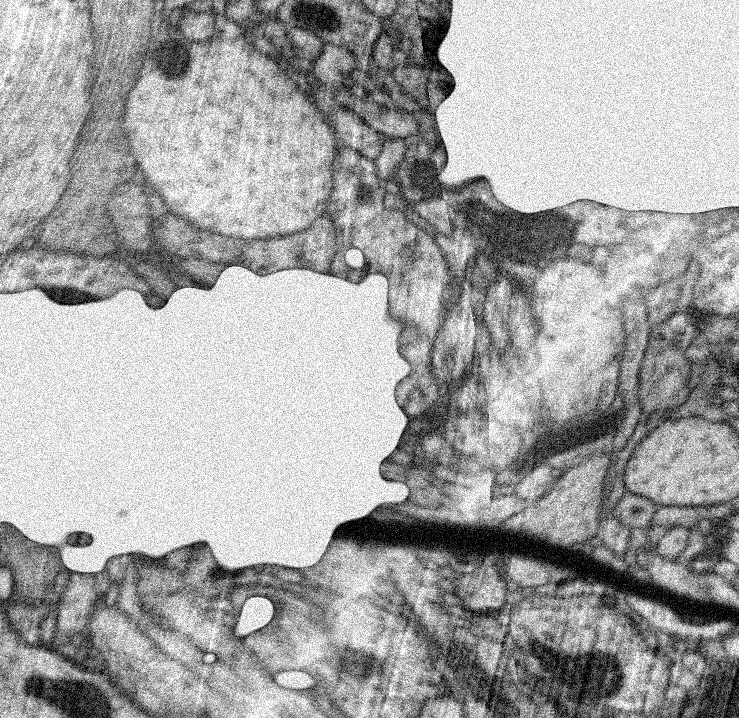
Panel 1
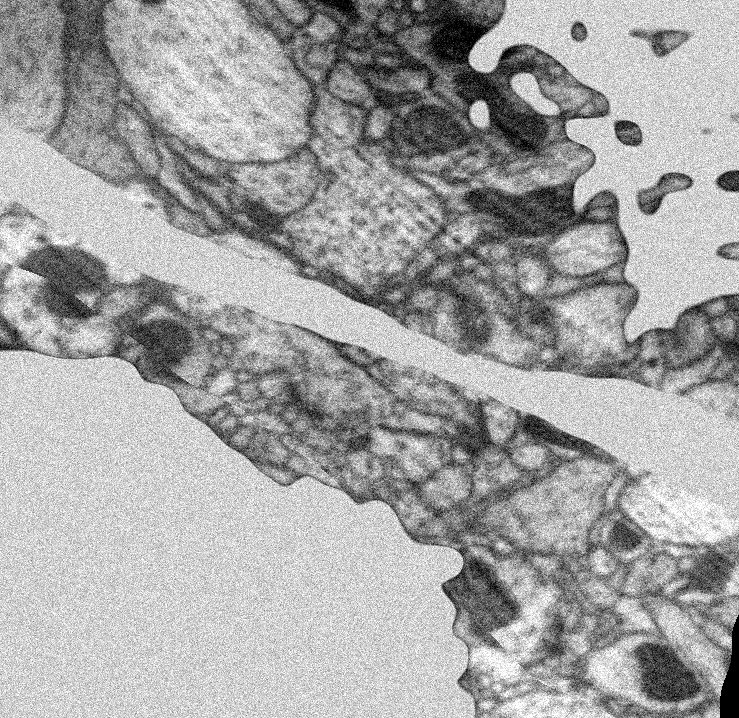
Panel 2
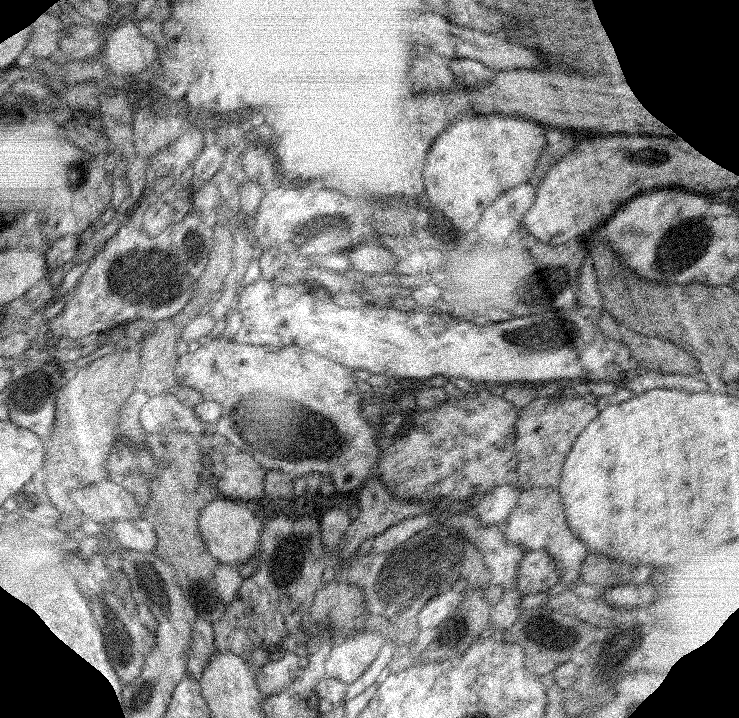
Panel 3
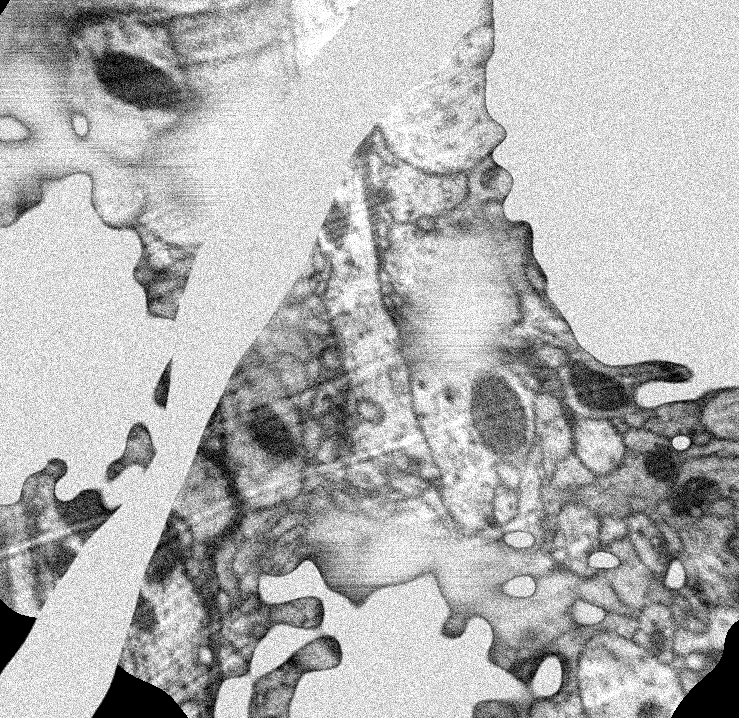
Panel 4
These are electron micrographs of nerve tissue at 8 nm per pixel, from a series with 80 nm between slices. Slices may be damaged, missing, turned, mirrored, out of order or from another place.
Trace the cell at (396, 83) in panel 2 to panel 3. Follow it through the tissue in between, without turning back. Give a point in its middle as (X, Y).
(433, 613)

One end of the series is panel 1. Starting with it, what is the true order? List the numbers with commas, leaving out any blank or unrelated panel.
1, 2, 4, 3

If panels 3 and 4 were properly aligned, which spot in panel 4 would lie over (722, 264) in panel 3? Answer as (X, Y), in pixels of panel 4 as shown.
(135, 33)

